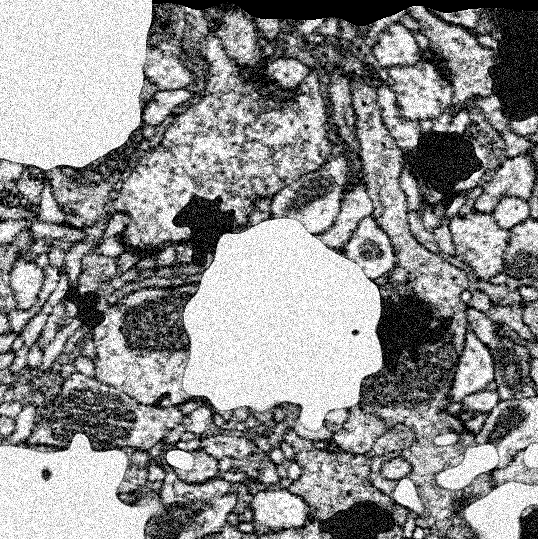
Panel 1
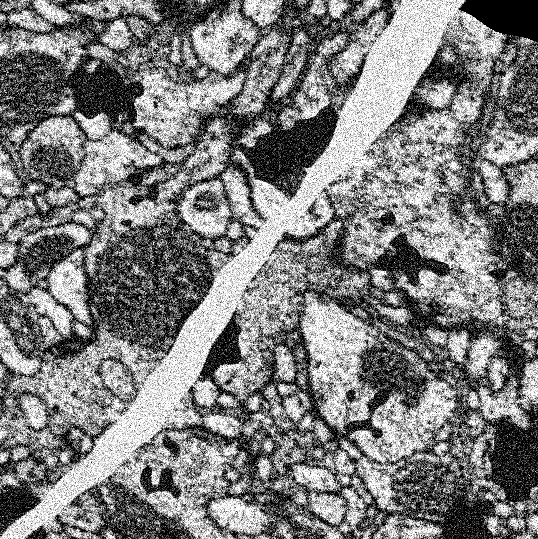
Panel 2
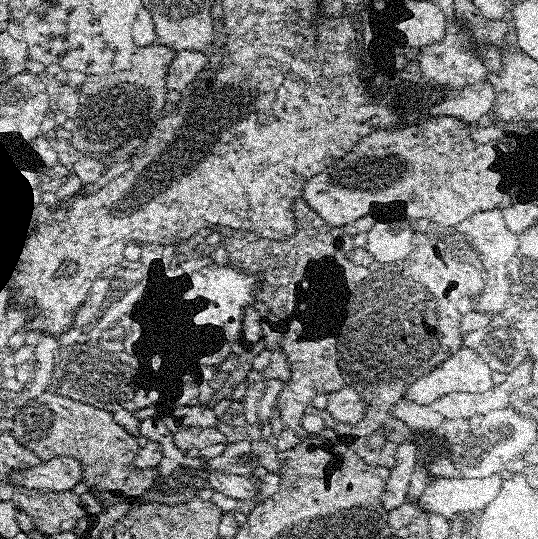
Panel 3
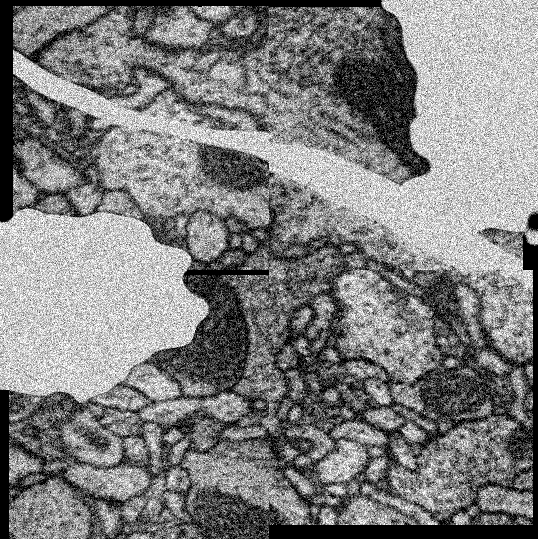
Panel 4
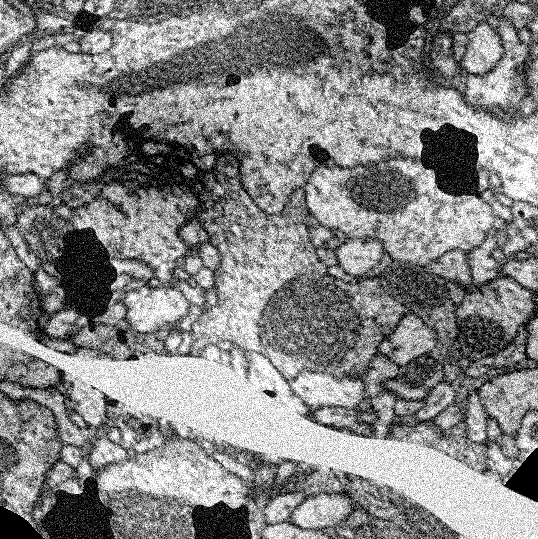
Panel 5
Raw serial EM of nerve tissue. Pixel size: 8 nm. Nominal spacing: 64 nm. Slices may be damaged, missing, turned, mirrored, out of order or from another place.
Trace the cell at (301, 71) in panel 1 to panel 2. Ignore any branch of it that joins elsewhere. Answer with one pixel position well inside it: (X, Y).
(373, 30)

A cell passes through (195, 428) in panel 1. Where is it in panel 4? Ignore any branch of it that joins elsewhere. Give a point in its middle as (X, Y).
(377, 390)

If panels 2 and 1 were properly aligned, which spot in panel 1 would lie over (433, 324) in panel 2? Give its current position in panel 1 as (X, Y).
(148, 263)

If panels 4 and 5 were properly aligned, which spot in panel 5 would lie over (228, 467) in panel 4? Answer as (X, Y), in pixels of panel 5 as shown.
(197, 485)

